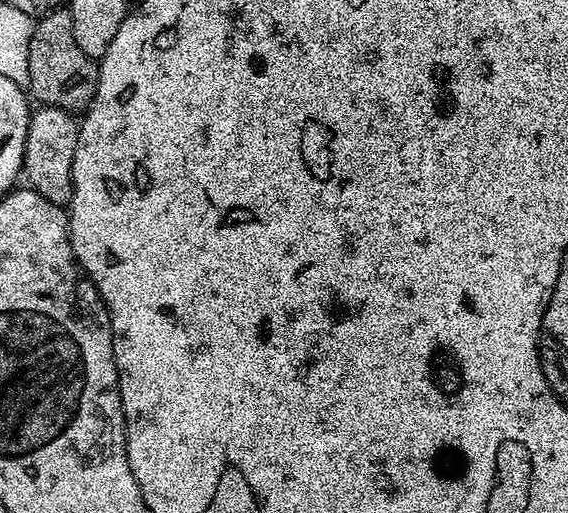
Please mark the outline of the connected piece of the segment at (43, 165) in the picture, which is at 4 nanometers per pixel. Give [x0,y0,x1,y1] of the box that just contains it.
[22,105,78,207]

